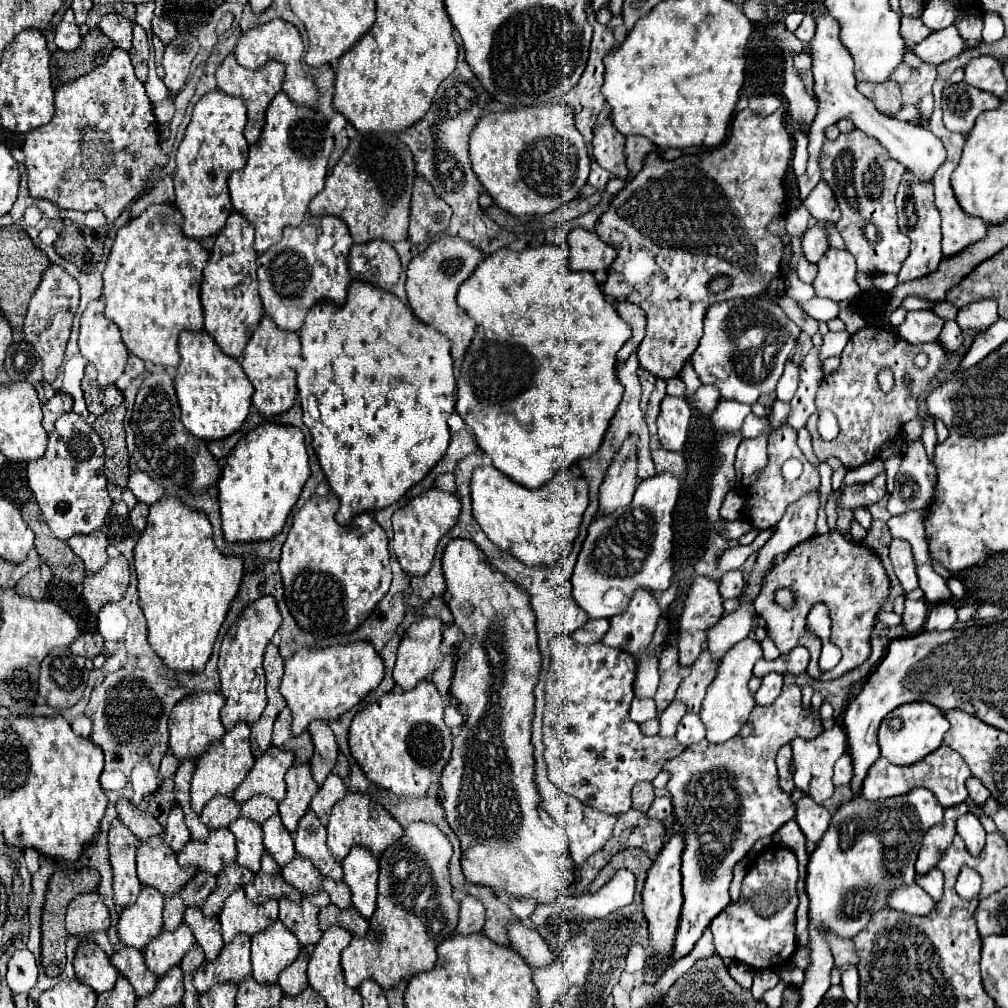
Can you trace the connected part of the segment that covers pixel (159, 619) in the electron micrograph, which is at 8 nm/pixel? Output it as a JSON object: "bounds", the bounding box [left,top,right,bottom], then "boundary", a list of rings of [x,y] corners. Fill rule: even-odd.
{"bounds":[133,495,243,673],"boundary":[[[167,495],[149,507],[147,527],[135,545],[133,565],[137,571],[139,607],[143,609],[147,619],[149,645],[171,671],[201,673],[205,669],[207,659],[211,657],[213,643],[227,617],[231,601],[239,593],[243,577],[243,559],[225,557],[223,553],[219,553],[213,545],[213,531],[209,519],[199,511],[187,509],[177,497]]]}

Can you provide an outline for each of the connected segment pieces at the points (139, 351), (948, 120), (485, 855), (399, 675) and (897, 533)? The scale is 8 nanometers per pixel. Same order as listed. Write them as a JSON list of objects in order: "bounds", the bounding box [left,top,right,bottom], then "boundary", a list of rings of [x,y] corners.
[{"bounds":[103,205,209,367],"boundary":[[[153,205],[147,211],[131,219],[125,227],[117,231],[115,243],[111,247],[105,271],[103,271],[103,299],[105,299],[105,317],[111,319],[123,337],[129,353],[151,361],[161,367],[177,367],[179,351],[177,337],[181,331],[201,331],[203,329],[203,309],[199,303],[199,287],[203,279],[203,267],[207,265],[209,253],[201,247],[199,241],[189,239],[181,231],[183,217],[175,205]]]},{"bounds":[943,81,1001,135],"boundary":[[[963,81],[947,85],[943,89],[943,123],[949,131],[967,135],[973,129],[979,113],[997,109],[999,103],[1001,99],[993,93],[981,91]]]},{"bounds":[441,539,575,903],"boundary":[[[455,539],[447,545],[443,553],[443,573],[449,591],[449,609],[455,625],[465,633],[451,683],[453,697],[465,707],[465,723],[461,735],[453,739],[451,761],[441,777],[445,817],[463,849],[463,875],[469,883],[487,885],[493,891],[505,891],[517,899],[553,903],[575,881],[575,865],[569,855],[565,831],[549,815],[541,815],[541,795],[535,785],[531,719],[535,703],[533,687],[541,671],[541,653],[529,595],[491,567],[473,541]]]},{"bounds":[393,617,441,691],"boundary":[[[425,617],[405,631],[393,669],[393,679],[403,691],[411,691],[441,665],[441,627],[437,617]]]},{"bounds":[887,511,951,579],"boundary":[[[905,511],[905,515],[891,517],[887,525],[889,525],[893,537],[899,537],[899,539],[905,539],[911,543],[915,563],[919,563],[919,565],[929,563],[929,565],[933,565],[933,569],[937,573],[941,573],[947,579],[947,577],[951,577],[951,573],[943,565],[939,567],[937,563],[931,561],[927,537],[925,537],[925,527],[923,527],[923,517],[925,517],[925,511]]]}]

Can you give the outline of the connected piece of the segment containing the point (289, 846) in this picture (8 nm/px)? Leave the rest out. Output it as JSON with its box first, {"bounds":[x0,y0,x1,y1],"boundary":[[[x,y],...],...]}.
{"bounds":[263,815,295,867],"boundary":[[[275,815],[263,823],[263,845],[265,845],[265,851],[269,851],[269,855],[281,867],[285,867],[295,857],[293,839],[291,839],[289,831],[283,827],[279,815]]]}

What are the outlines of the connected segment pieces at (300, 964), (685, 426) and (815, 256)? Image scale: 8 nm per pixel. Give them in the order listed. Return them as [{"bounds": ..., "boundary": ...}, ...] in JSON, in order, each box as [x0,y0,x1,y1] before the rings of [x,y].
[{"bounds":[279,945,313,997],"boundary":[[[311,945],[301,947],[299,957],[279,975],[279,985],[281,985],[285,995],[297,997],[303,989],[309,987],[309,983],[307,983],[307,963],[309,963],[311,953],[313,953]]]},{"bounds":[657,395,691,451],"boundary":[[[665,395],[661,401],[661,413],[657,417],[659,441],[669,451],[681,451],[687,439],[691,421],[691,407],[685,397]]]},{"bounds":[801,221,829,263],"boundary":[[[819,221],[815,227],[807,229],[801,243],[803,243],[805,257],[811,263],[817,263],[821,259],[821,255],[829,249],[829,241],[827,241],[827,233],[825,233],[825,221]]]}]

